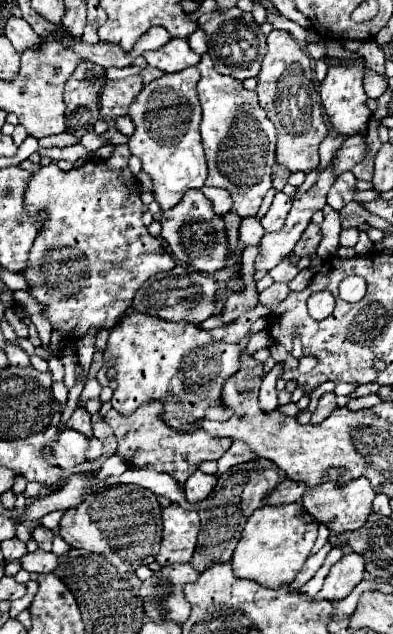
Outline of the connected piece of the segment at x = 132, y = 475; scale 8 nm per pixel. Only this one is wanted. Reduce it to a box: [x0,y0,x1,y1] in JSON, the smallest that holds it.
[106,468,198,510]

